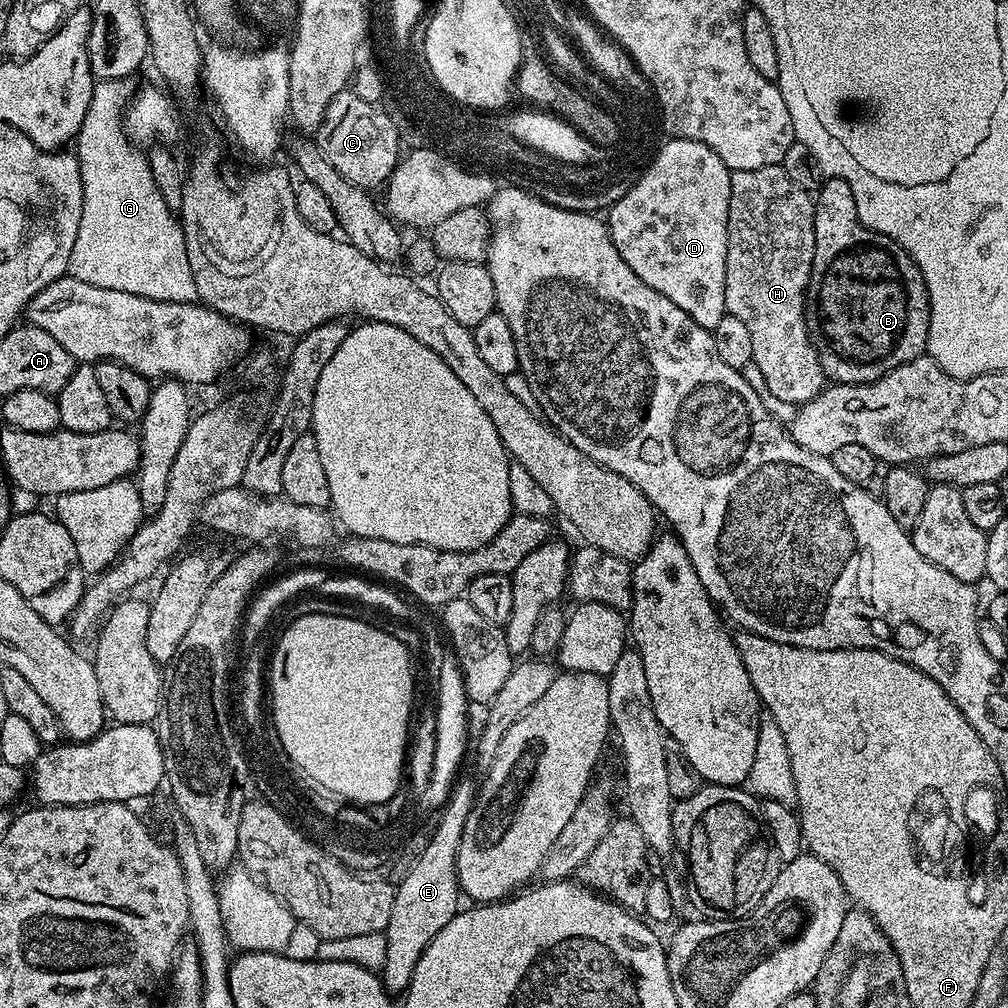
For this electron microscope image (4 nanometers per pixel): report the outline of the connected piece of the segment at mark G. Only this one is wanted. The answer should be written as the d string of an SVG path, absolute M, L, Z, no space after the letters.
M132 78L127 80L96 80L92 85L90 110L86 110L86 118L74 141L74 151L82 170L82 222L78 222L78 238L74 238L74 250L70 250L67 275L78 278L82 282L90 282L90 286L102 286L106 290L122 290L126 294L136 294L151 300L173 300L174 302L191 304L197 299L197 295L194 274L190 274L190 258L186 258L184 230L180 227L177 217L166 206L166 198L162 198L162 190L158 190L158 186L154 182L154 174L150 170L145 153L129 140L124 126L124 113L138 91L136 82Z

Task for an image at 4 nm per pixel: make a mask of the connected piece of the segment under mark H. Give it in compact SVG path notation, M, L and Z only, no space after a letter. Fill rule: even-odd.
M762 166L762 170L738 170L730 178L730 206L728 207L728 245L726 246L726 290L724 306L727 315L740 319L750 330L754 345L752 362L762 370L768 395L782 403L794 405L810 402L826 386L822 362L818 362L816 347L806 326L804 310L808 284L812 281L814 262L813 193L802 190L786 174L783 166Z

